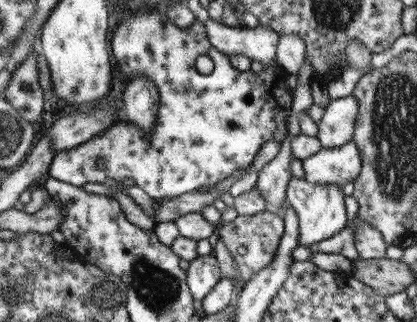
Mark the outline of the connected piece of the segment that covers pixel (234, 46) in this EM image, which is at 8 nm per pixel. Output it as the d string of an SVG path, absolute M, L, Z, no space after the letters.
M208 18L206 21L208 40L226 55L246 55L251 61L259 61L264 69L276 65L276 54L280 34L270 26L246 27L228 26L221 21Z

